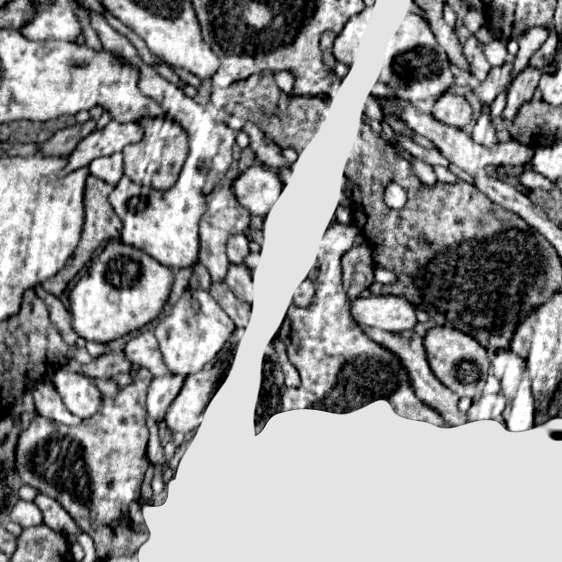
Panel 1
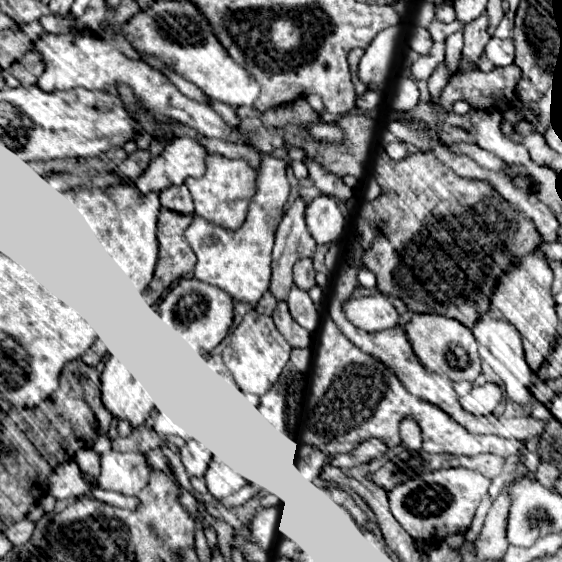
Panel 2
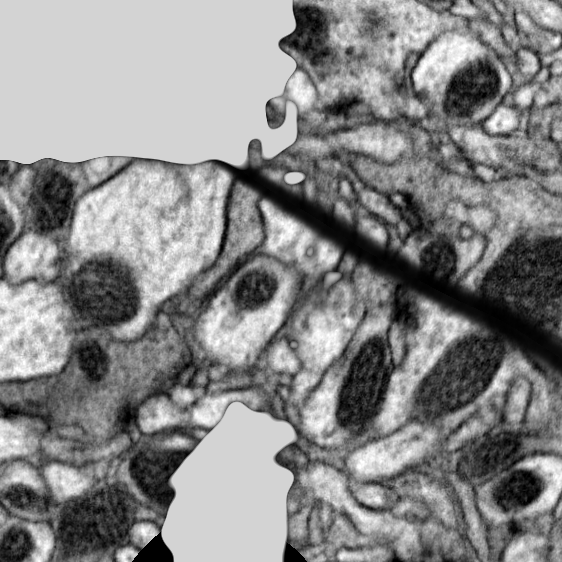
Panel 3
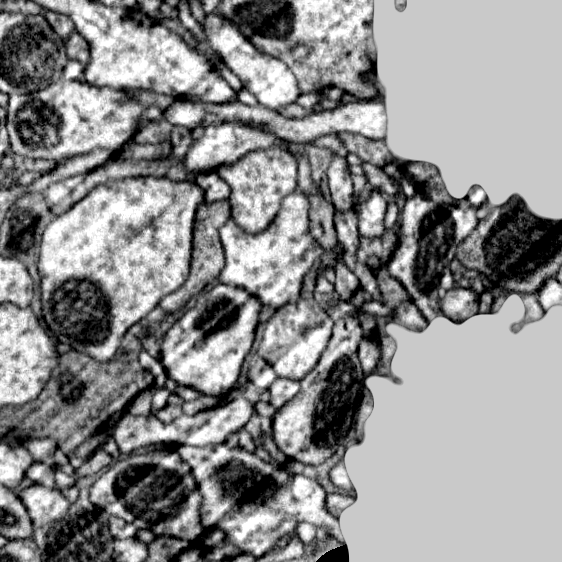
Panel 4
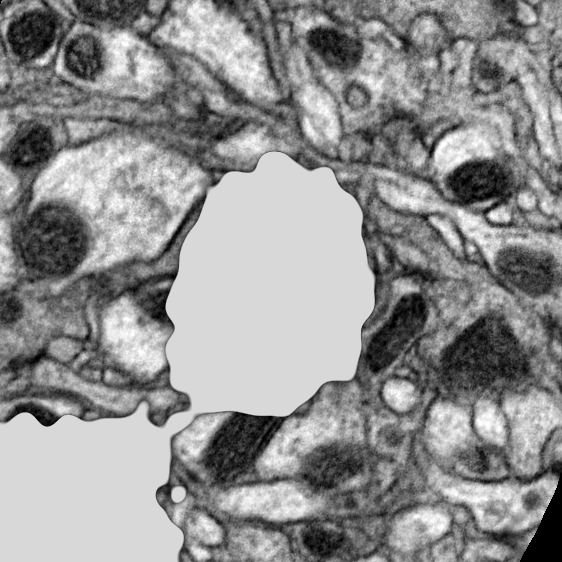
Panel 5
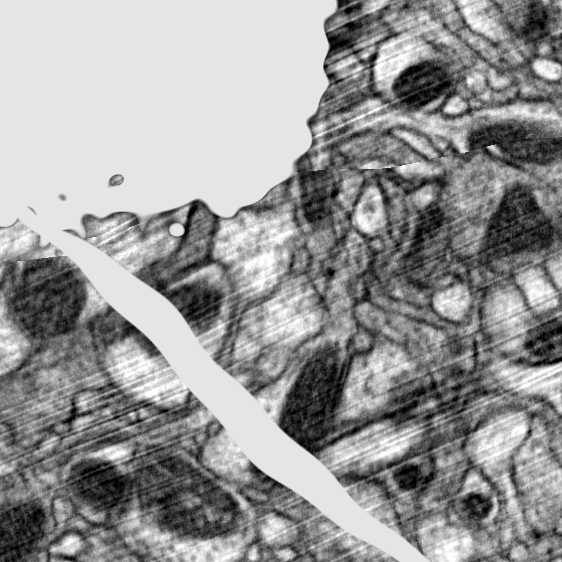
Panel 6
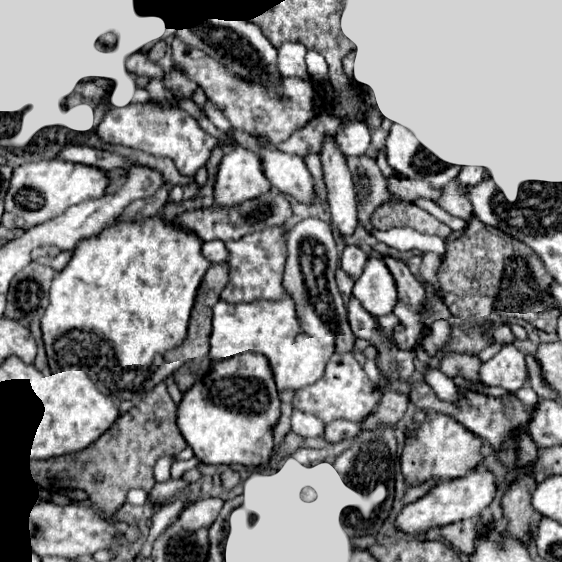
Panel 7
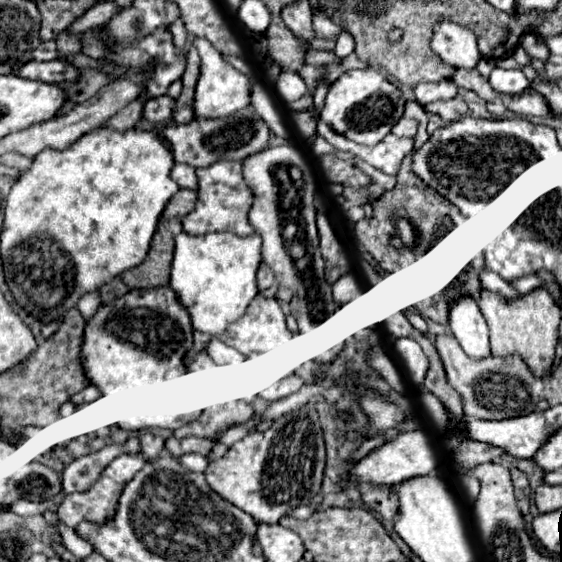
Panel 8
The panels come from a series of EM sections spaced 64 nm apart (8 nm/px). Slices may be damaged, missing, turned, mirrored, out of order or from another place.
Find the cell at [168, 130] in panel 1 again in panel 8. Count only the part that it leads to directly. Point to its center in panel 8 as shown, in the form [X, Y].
[223, 206]

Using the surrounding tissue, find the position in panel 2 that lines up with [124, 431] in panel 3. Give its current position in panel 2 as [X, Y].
[35, 497]

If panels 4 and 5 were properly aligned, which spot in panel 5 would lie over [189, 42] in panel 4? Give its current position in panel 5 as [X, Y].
[259, 43]

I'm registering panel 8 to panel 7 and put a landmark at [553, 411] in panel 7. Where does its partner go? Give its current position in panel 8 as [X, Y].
[443, 410]

